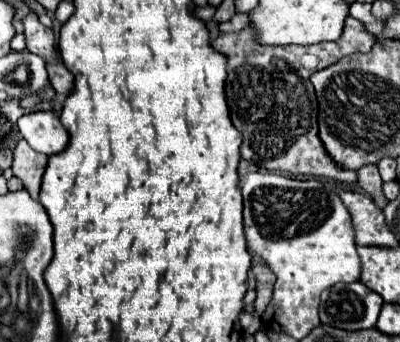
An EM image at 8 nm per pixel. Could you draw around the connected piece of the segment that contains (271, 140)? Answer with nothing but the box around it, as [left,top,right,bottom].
[211,17,375,183]

